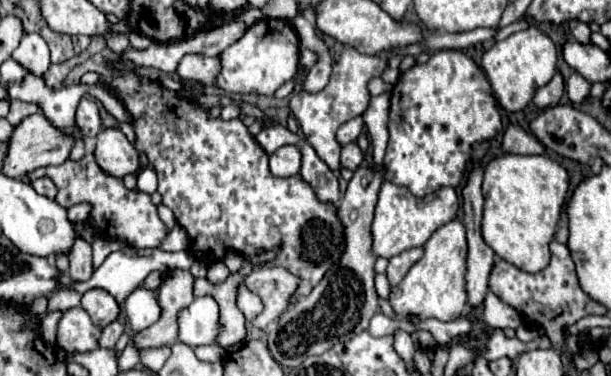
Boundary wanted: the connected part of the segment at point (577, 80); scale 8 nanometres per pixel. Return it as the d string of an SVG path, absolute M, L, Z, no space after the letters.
M571 74L569 80L567 80L565 90L567 90L567 96L569 96L571 102L581 104L581 102L587 98L589 92L587 89L587 80L581 78L579 74Z

